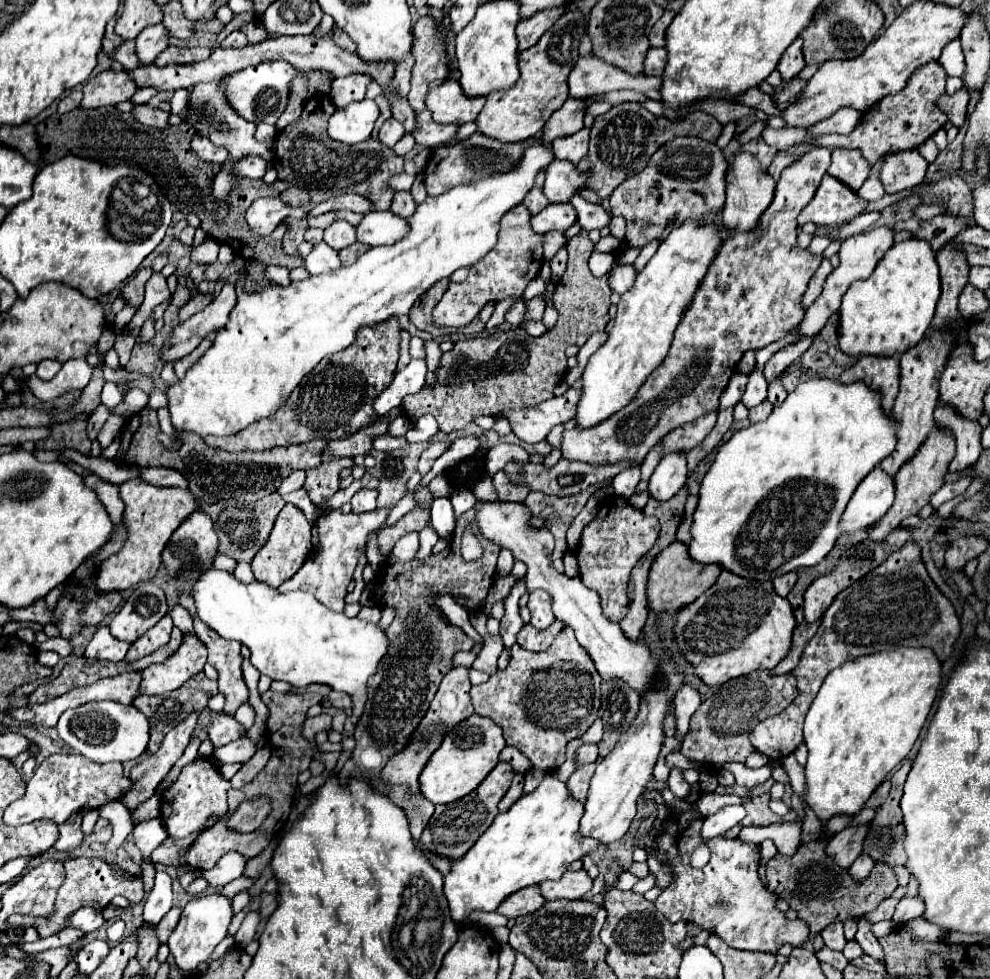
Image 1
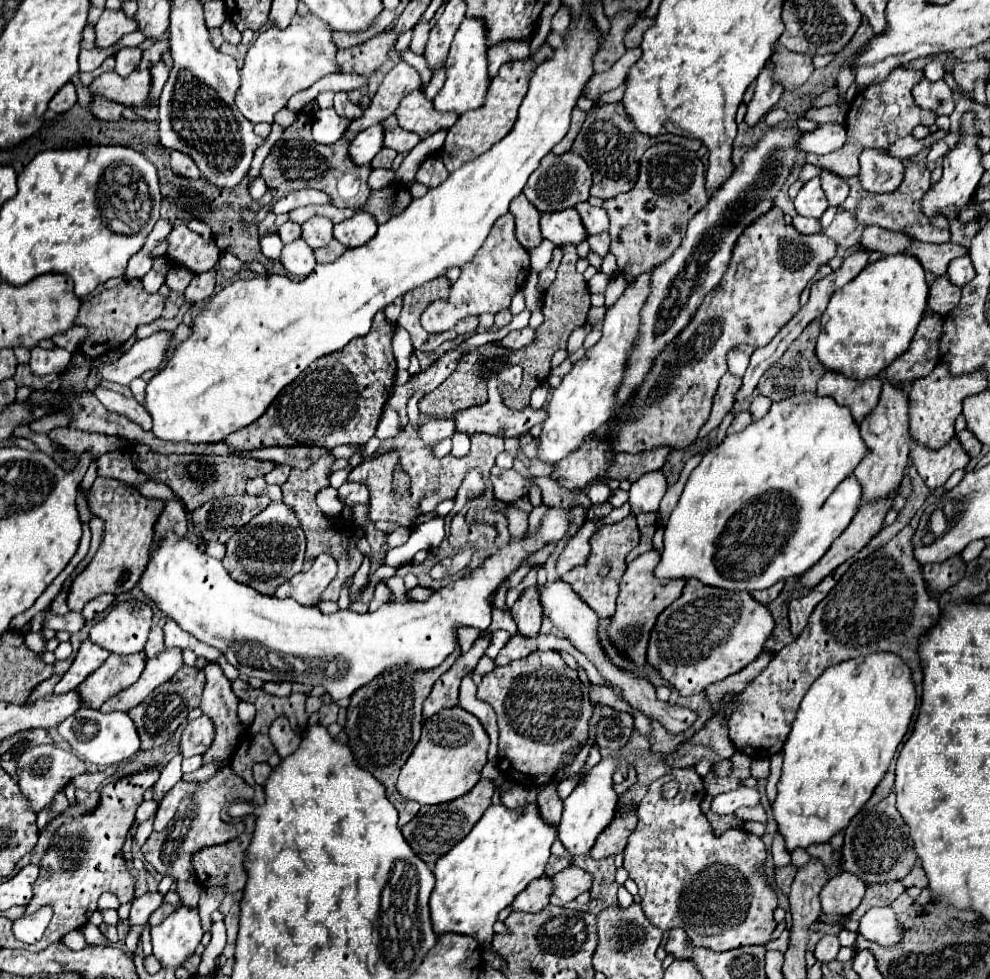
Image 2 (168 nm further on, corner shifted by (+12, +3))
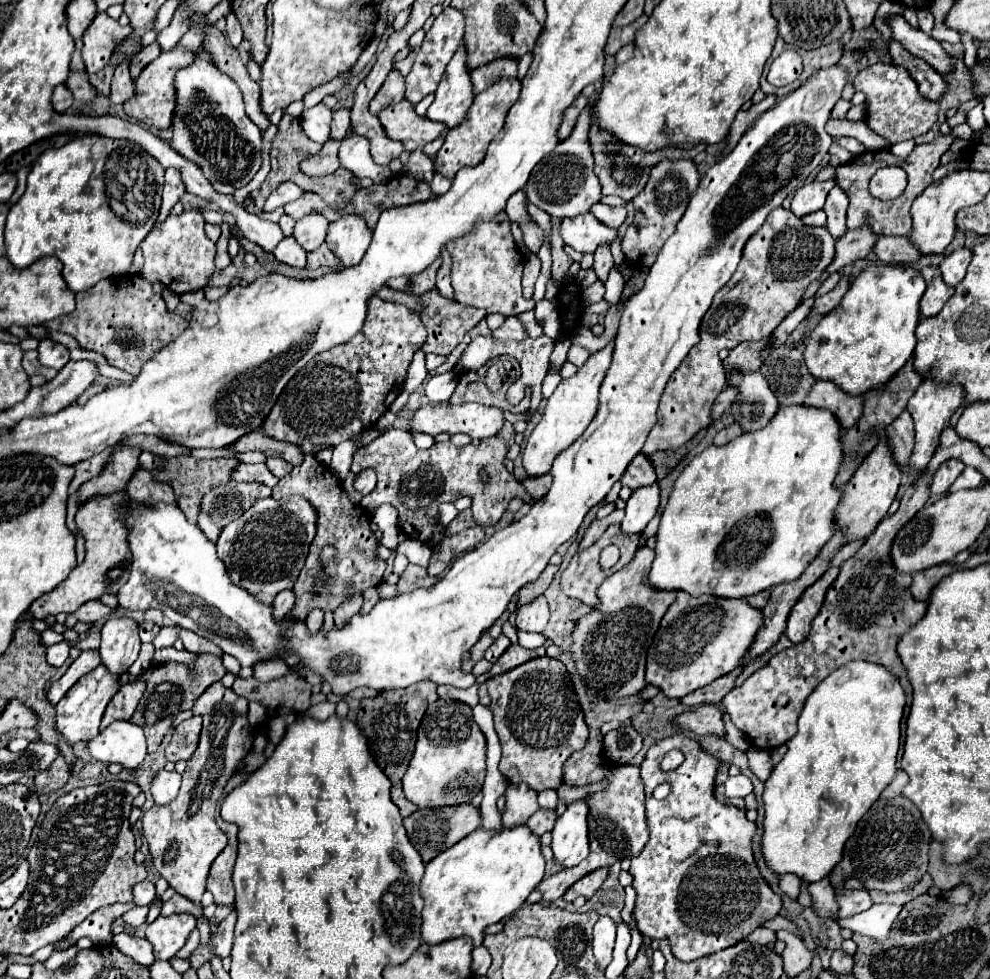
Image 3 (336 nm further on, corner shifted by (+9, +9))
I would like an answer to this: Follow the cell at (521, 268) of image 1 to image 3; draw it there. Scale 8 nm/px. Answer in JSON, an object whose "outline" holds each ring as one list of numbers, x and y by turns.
{"outline":[[497,212,489,222,477,222,473,230,447,244,447,252,453,258,451,284,455,300,465,306,483,308,489,314,499,312,503,316,517,316,533,310,535,300,527,300,521,294,521,274,525,258,521,256,505,212]]}

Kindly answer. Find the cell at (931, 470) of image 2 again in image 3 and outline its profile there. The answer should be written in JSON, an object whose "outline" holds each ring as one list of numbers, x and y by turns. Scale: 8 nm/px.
{"outline":[[949,460,949,464,943,464,935,474,933,474,933,482,931,482,931,494,943,496,947,494,947,490,951,488,951,484,957,480,957,476,963,472,965,464,961,464,959,460]]}

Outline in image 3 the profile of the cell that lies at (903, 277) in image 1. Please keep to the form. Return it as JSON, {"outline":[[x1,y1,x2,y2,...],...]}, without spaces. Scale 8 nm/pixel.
{"outline":[[869,266,853,280,841,304,825,314,811,332,803,350,809,374,815,380,835,382,849,396,883,388,913,356,921,292,925,292,925,280,917,270,909,266]]}

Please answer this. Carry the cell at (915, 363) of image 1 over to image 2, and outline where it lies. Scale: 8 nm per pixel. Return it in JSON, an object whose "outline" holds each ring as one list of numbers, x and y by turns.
{"outline":[[888,378,882,380,882,394,878,406,862,420,860,434,870,448,870,454,856,466,854,476,864,488,862,504,868,500,876,500,882,496,888,496,896,490,900,480,904,478,904,470,908,466,908,454,914,444,914,438,910,434,910,416,908,416,908,392,902,386,896,386]]}

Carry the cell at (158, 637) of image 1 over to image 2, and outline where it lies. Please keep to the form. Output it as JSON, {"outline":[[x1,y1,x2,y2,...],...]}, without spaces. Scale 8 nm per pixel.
{"outline":[[144,650,128,656,110,654,108,660,80,684,84,706,100,708,102,702,106,702,106,698,134,684,144,670,144,662,146,662]]}

